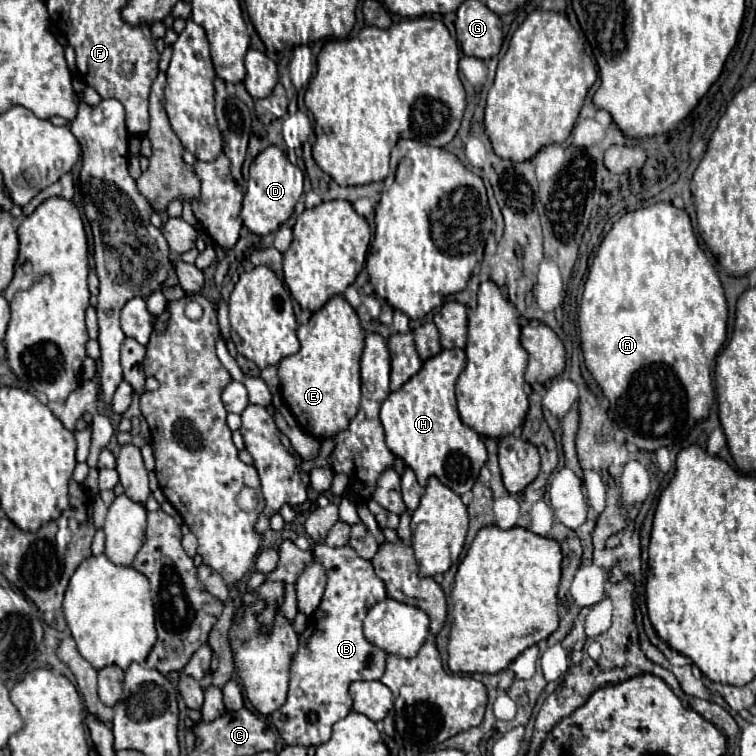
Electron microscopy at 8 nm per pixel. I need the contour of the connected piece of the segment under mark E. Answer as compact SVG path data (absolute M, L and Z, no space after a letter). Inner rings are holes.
M333 296L307 324L299 326L301 350L279 362L281 396L299 428L317 440L333 438L349 426L361 402L359 360L365 346L365 330L357 312L343 296Z

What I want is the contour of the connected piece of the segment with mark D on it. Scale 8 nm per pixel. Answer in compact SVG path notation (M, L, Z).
M269 146L255 158L249 176L251 180L247 182L241 220L253 234L265 236L275 232L293 214L293 208L303 194L303 172L291 164L277 146Z

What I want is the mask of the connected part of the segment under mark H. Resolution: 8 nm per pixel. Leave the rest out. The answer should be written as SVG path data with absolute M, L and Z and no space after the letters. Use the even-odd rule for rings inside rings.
M441 350L437 356L425 360L423 368L405 382L405 386L391 392L381 406L381 422L389 450L417 474L421 486L427 484L429 476L437 476L457 494L465 494L473 488L487 462L483 438L465 426L457 412L455 382L465 364L465 350Z

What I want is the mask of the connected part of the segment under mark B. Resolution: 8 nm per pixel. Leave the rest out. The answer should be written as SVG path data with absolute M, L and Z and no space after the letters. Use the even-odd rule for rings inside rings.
M317 544L313 550L313 556L325 566L327 588L323 592L319 608L309 616L307 628L299 640L299 650L291 660L291 680L289 680L287 702L277 712L271 714L271 724L279 730L281 738L287 744L301 744L301 746L319 746L331 738L331 726L351 712L353 700L347 692L349 684L355 680L379 680L385 672L385 658L387 658L385 650L373 646L363 636L363 620L365 620L367 610L373 604L387 598L385 584L375 576L371 562L357 556L357 552L351 546L331 548L325 544Z

